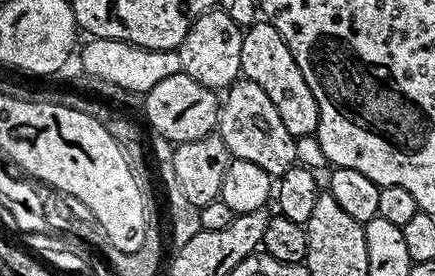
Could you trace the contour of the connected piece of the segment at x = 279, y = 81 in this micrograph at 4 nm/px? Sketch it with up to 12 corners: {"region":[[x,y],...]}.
{"region":[[269,20],[244,31],[241,72],[294,139],[316,135],[317,99]]}

